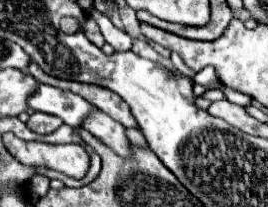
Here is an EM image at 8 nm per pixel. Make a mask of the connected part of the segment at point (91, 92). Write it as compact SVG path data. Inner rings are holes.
M35 63L27 69L27 73L33 75L39 83L47 83L47 85L53 85L53 87L59 87L59 89L65 89L65 91L81 95L83 99L87 99L89 103L93 103L97 109L101 109L103 113L107 113L115 121L123 123L123 127L127 127L127 129L139 129L139 125L137 125L135 117L131 115L127 103L117 93L94 84L65 81L65 79L51 77L51 75L43 73Z

